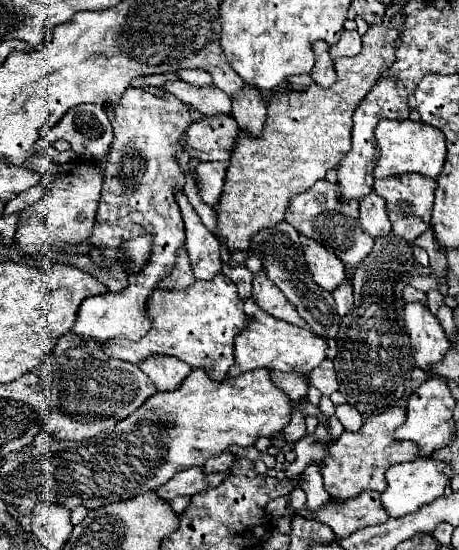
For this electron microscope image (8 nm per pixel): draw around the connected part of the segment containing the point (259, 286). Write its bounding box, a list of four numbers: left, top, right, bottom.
[253,272,307,326]

